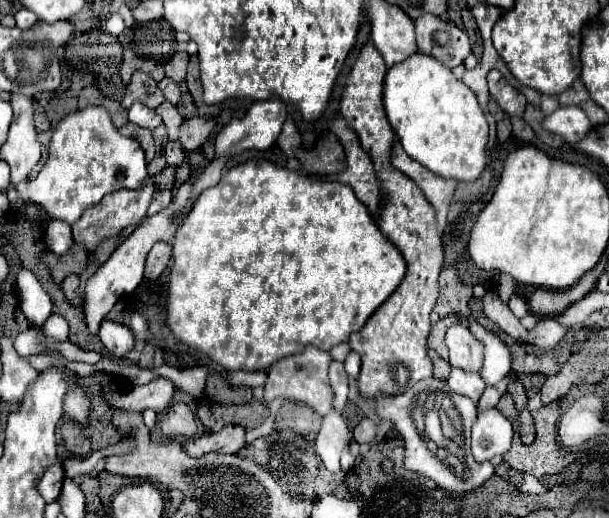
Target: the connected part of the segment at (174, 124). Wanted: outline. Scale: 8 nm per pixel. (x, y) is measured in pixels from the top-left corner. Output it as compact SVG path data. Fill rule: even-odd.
M164 101L162 105L156 107L156 113L162 117L164 125L168 127L168 137L170 137L170 141L176 141L176 139L178 139L178 127L180 127L180 123L184 121L182 115L178 113L178 109L176 109L170 101Z

